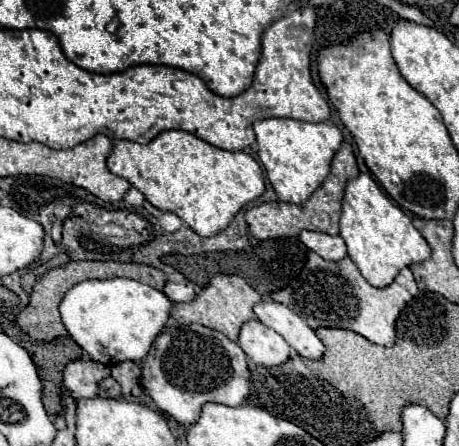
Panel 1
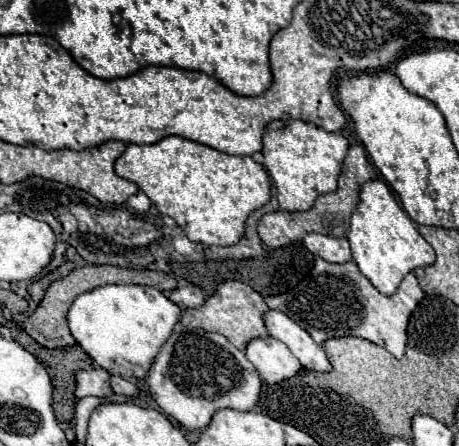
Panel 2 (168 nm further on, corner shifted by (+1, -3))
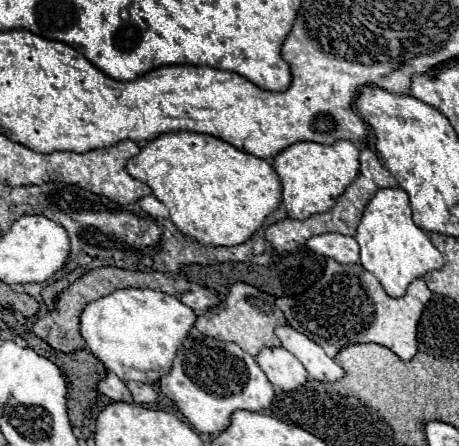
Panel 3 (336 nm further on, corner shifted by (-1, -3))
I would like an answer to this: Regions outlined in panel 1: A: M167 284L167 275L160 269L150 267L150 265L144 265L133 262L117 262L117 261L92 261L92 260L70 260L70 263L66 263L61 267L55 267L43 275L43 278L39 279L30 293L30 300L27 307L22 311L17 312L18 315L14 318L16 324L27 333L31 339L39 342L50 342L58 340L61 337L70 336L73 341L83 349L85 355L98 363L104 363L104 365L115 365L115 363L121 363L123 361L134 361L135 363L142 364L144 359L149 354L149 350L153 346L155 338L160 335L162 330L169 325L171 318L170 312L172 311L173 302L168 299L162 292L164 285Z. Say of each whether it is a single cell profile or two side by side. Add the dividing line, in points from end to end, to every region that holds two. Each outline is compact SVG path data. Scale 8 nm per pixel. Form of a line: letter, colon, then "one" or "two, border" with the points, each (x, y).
A: two, border (161, 291), (128, 277), (83, 280), (75, 284), (58, 305), (68, 335)

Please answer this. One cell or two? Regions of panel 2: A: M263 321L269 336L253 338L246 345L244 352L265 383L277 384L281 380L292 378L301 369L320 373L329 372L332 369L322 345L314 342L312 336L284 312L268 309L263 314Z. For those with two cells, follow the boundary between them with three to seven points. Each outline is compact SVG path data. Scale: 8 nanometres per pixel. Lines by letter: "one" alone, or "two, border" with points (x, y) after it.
A: two, border (269, 335), (279, 339), (303, 368)

